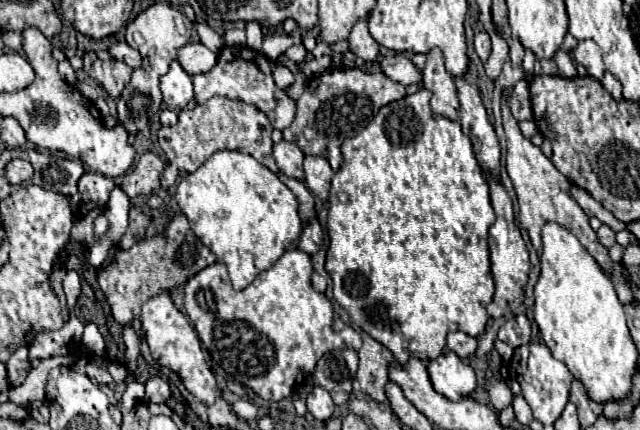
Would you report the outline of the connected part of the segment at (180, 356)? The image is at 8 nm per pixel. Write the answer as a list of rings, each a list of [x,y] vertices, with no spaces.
[[[158,292],[150,300],[146,300],[144,306],[142,306],[140,322],[142,322],[142,330],[144,330],[144,336],[146,336],[146,342],[150,346],[152,358],[160,366],[170,368],[172,372],[176,372],[180,376],[180,380],[184,382],[186,390],[196,400],[200,400],[206,406],[212,406],[214,400],[220,396],[220,388],[218,388],[216,378],[214,378],[214,374],[212,374],[212,370],[210,370],[210,366],[208,366],[208,362],[206,362],[206,358],[202,354],[198,334],[190,326],[188,318],[174,306],[170,294],[168,292]]]

